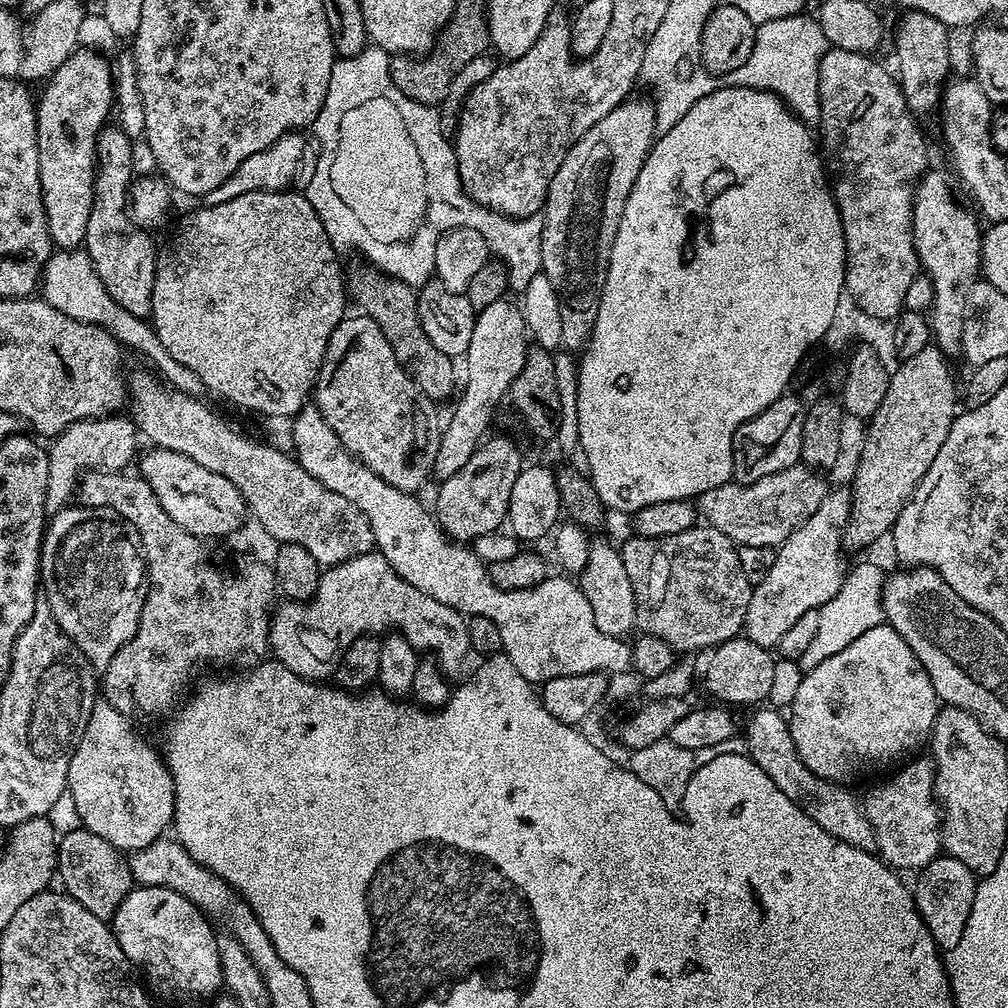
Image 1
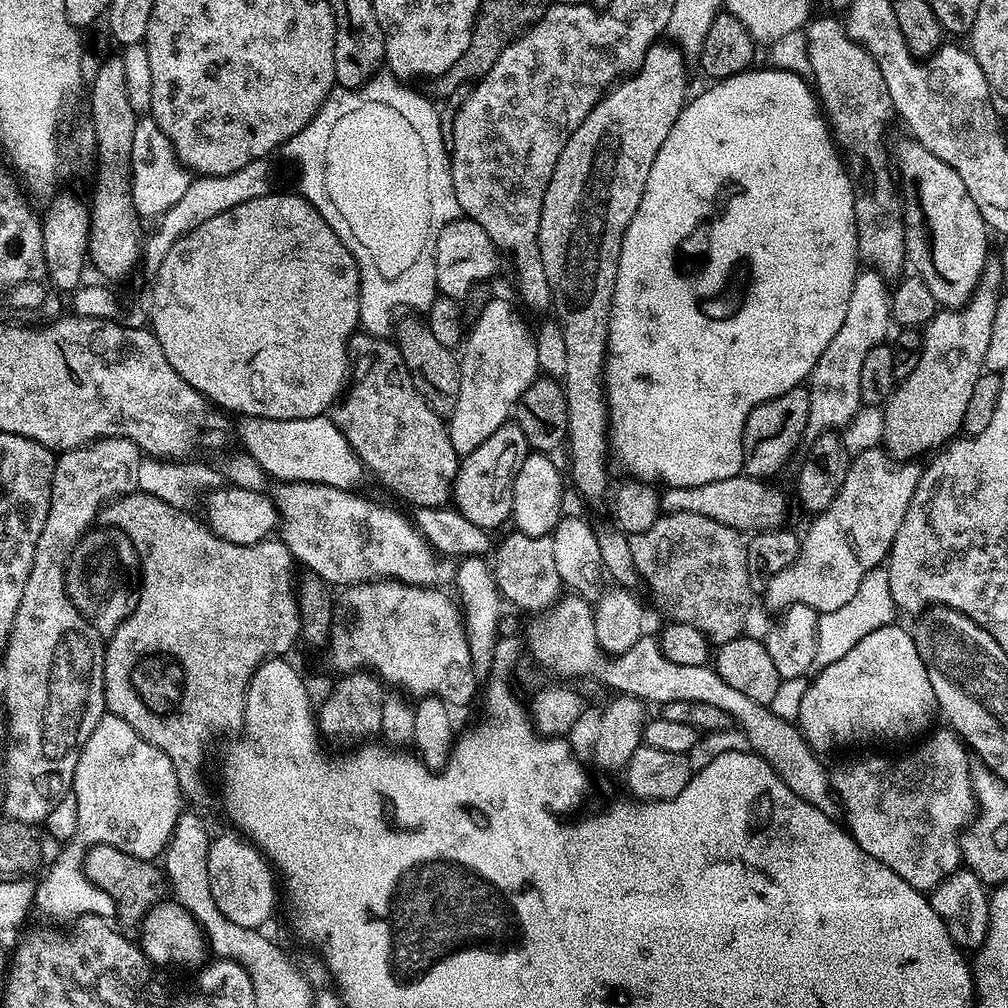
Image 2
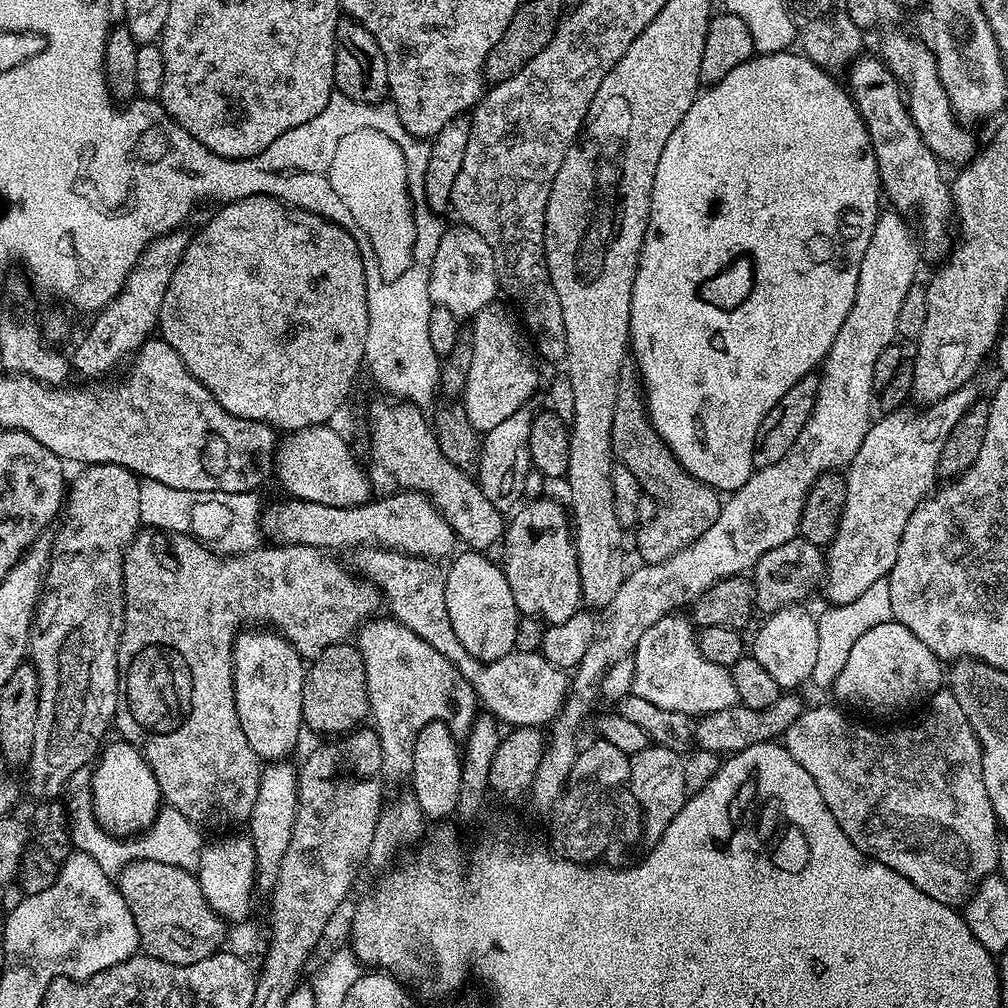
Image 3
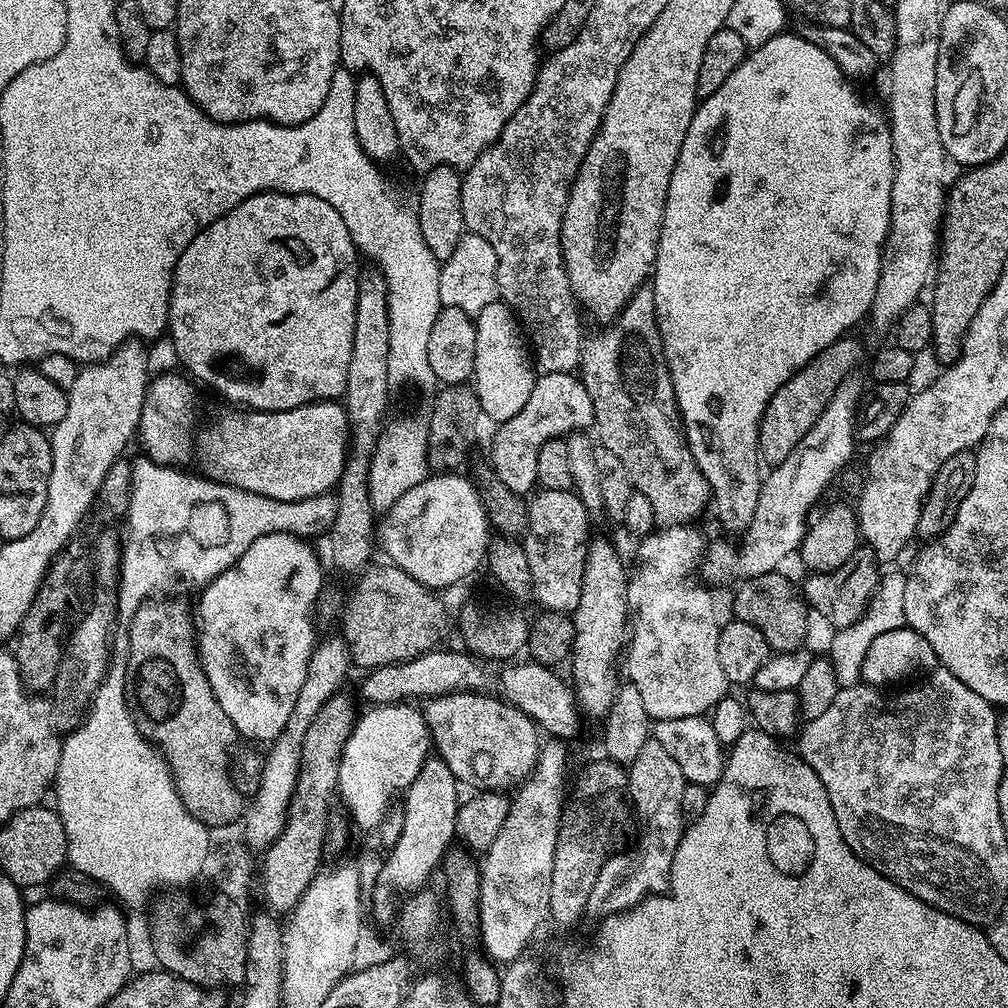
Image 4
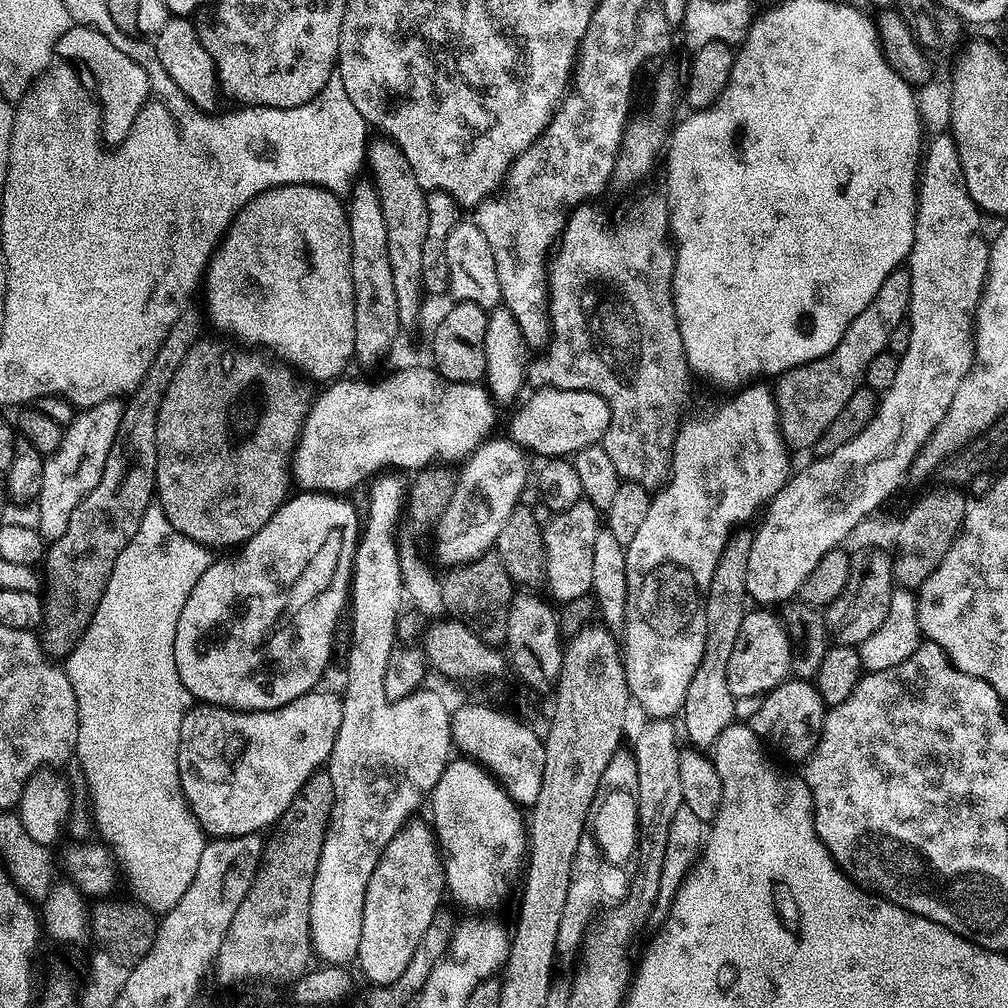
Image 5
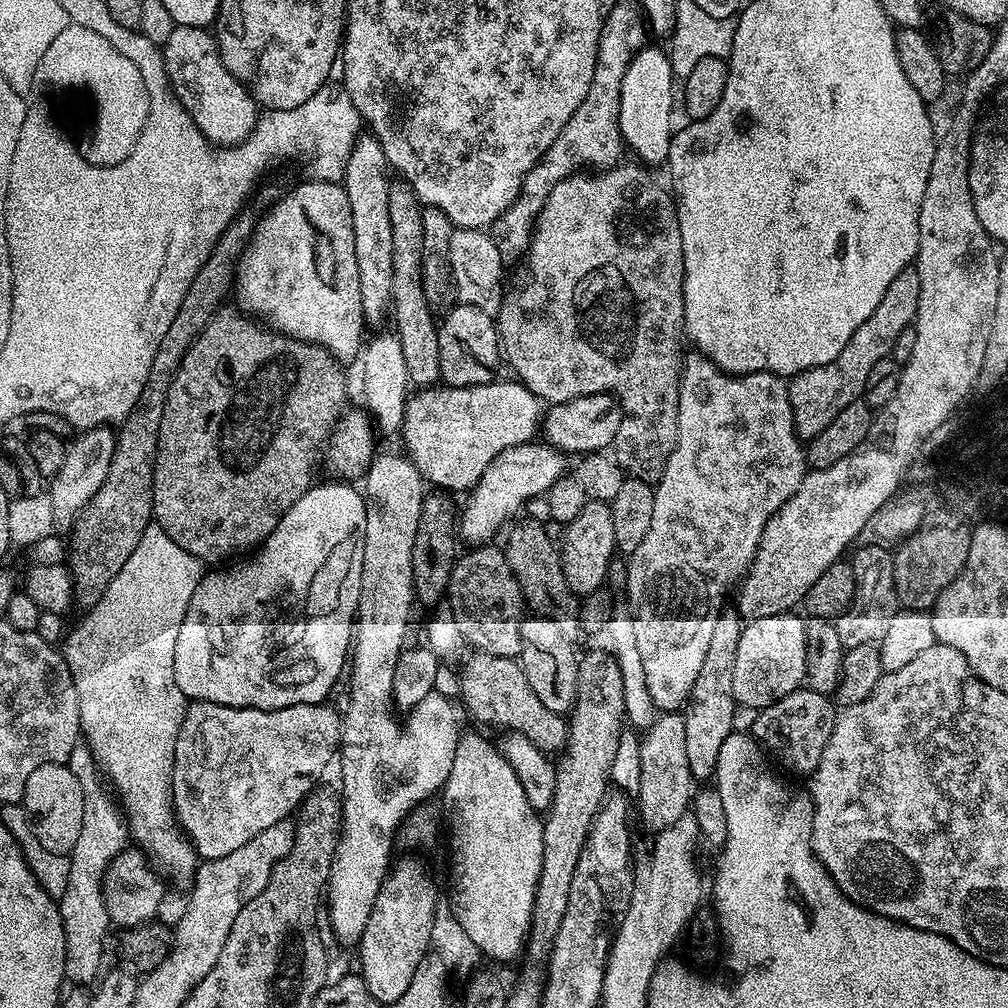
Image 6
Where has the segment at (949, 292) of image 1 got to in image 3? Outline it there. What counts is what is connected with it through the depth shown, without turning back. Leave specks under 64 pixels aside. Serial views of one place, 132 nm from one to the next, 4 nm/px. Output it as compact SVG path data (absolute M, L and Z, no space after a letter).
M857 57L849 65L846 75L849 95L870 134L881 191L887 201L889 198L900 208L909 202L916 202L921 214L918 230L923 243L930 246L932 253L943 253L948 246L946 238L950 236L950 221L954 210L951 187L942 176L939 157L926 146L921 132L913 124L899 81L881 59L874 58Z

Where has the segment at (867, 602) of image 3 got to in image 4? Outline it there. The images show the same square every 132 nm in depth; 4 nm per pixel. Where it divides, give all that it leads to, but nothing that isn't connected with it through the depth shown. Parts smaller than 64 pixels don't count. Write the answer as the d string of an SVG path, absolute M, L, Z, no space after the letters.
M885 571L880 577L880 582L872 594L871 600L864 613L856 619L850 626L839 629L835 633L836 637L832 640L826 652L827 659L832 661L836 681L841 688L849 688L861 683L860 670L862 668L862 658L866 658L866 650L870 650L874 638L879 638L881 634L890 634L890 630L898 630L905 627L904 615L906 614L905 595L906 582L905 573Z

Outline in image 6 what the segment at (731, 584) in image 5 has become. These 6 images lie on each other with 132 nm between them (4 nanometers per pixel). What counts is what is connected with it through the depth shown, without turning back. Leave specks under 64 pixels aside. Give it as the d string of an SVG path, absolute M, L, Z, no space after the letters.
M721 611L714 622L710 646L706 649L706 659L702 661L702 670L698 670L698 678L694 678L692 692L682 712L686 726L686 762L690 762L690 774L696 782L711 781L715 777L718 750L722 750L722 742L726 742L726 738L733 731L731 722L738 707L732 696L732 683L734 654L738 654L742 620L735 611L728 611Z

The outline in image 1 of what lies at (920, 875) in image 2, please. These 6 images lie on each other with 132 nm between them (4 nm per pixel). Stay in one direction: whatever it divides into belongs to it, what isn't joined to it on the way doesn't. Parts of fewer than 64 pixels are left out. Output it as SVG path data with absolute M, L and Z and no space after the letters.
M909 759L897 776L868 792L862 807L876 835L876 852L893 870L925 868L942 852L942 809L936 799L936 765L931 759Z

